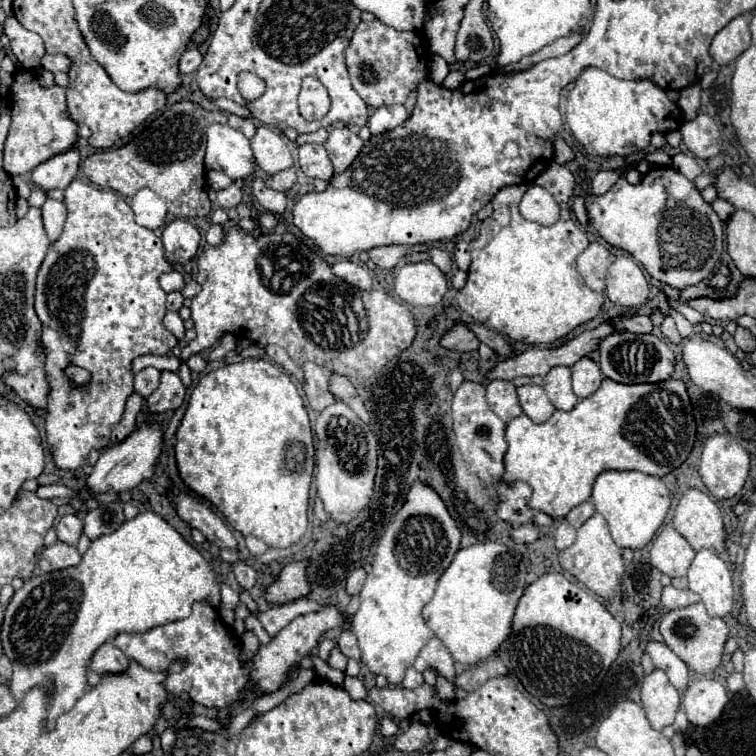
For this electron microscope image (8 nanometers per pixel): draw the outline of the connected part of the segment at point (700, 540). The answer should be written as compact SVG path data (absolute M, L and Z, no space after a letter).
M690 488L680 498L672 524L690 542L694 550L708 548L716 554L724 550L726 532L720 508L702 490Z

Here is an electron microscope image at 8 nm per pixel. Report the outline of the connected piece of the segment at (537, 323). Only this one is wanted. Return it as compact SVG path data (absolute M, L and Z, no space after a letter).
M554 162L536 178L536 184L550 190L556 198L560 206L558 222L540 226L522 218L518 202L526 186L504 186L492 200L494 214L482 220L478 238L470 242L472 264L468 280L456 298L468 316L512 340L550 344L592 320L602 310L604 296L590 290L576 272L576 256L588 246L588 238L570 218L570 198L574 194L572 172Z

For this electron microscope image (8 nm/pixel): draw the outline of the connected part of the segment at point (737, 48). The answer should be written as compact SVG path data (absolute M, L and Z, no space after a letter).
M736 16L730 20L712 40L710 56L716 64L728 66L750 46L750 30L746 16Z

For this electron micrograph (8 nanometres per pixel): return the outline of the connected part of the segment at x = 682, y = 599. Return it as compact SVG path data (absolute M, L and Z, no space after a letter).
M666 586L662 590L662 604L668 608L668 610L676 610L676 608L684 608L684 606L690 606L694 602L700 602L700 596L690 592L690 590L678 590L674 586Z

